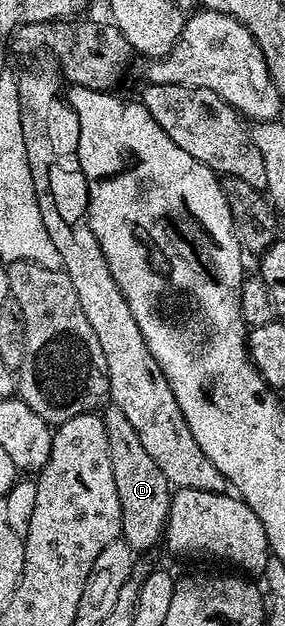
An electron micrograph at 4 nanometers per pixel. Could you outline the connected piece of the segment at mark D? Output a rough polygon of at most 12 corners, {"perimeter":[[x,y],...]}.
{"perimeter":[[123,409],[103,418],[134,553],[165,538],[171,485]]}

